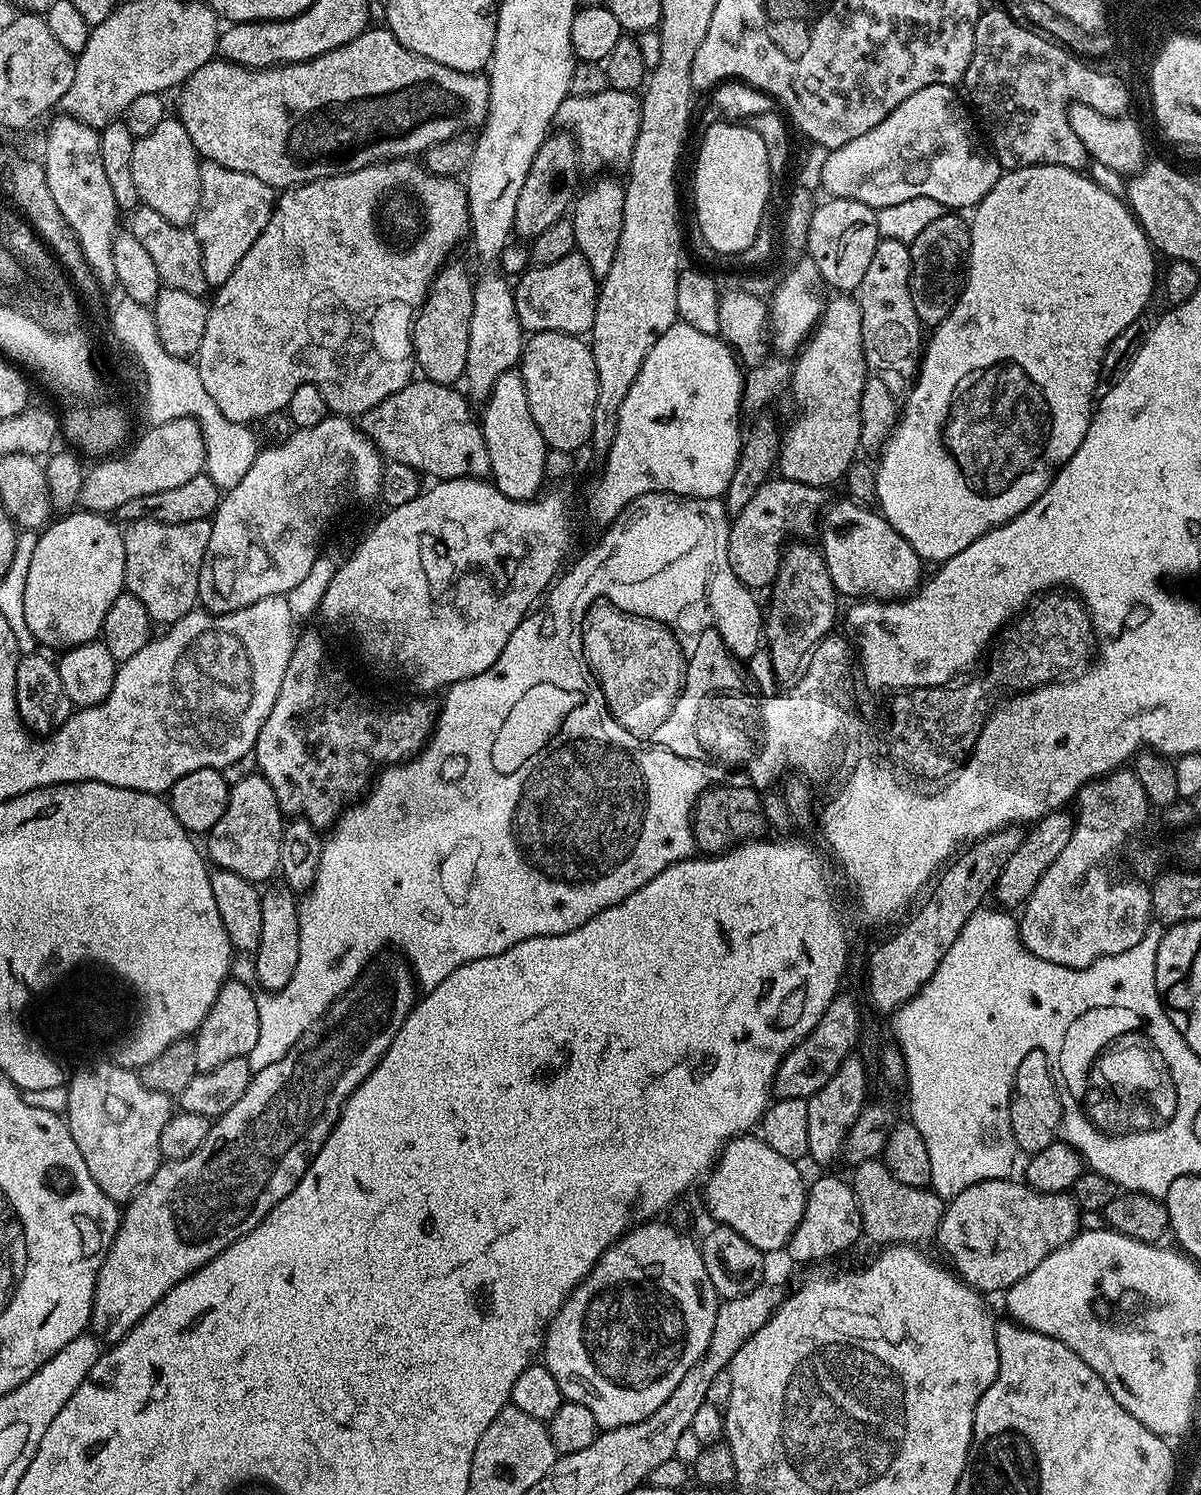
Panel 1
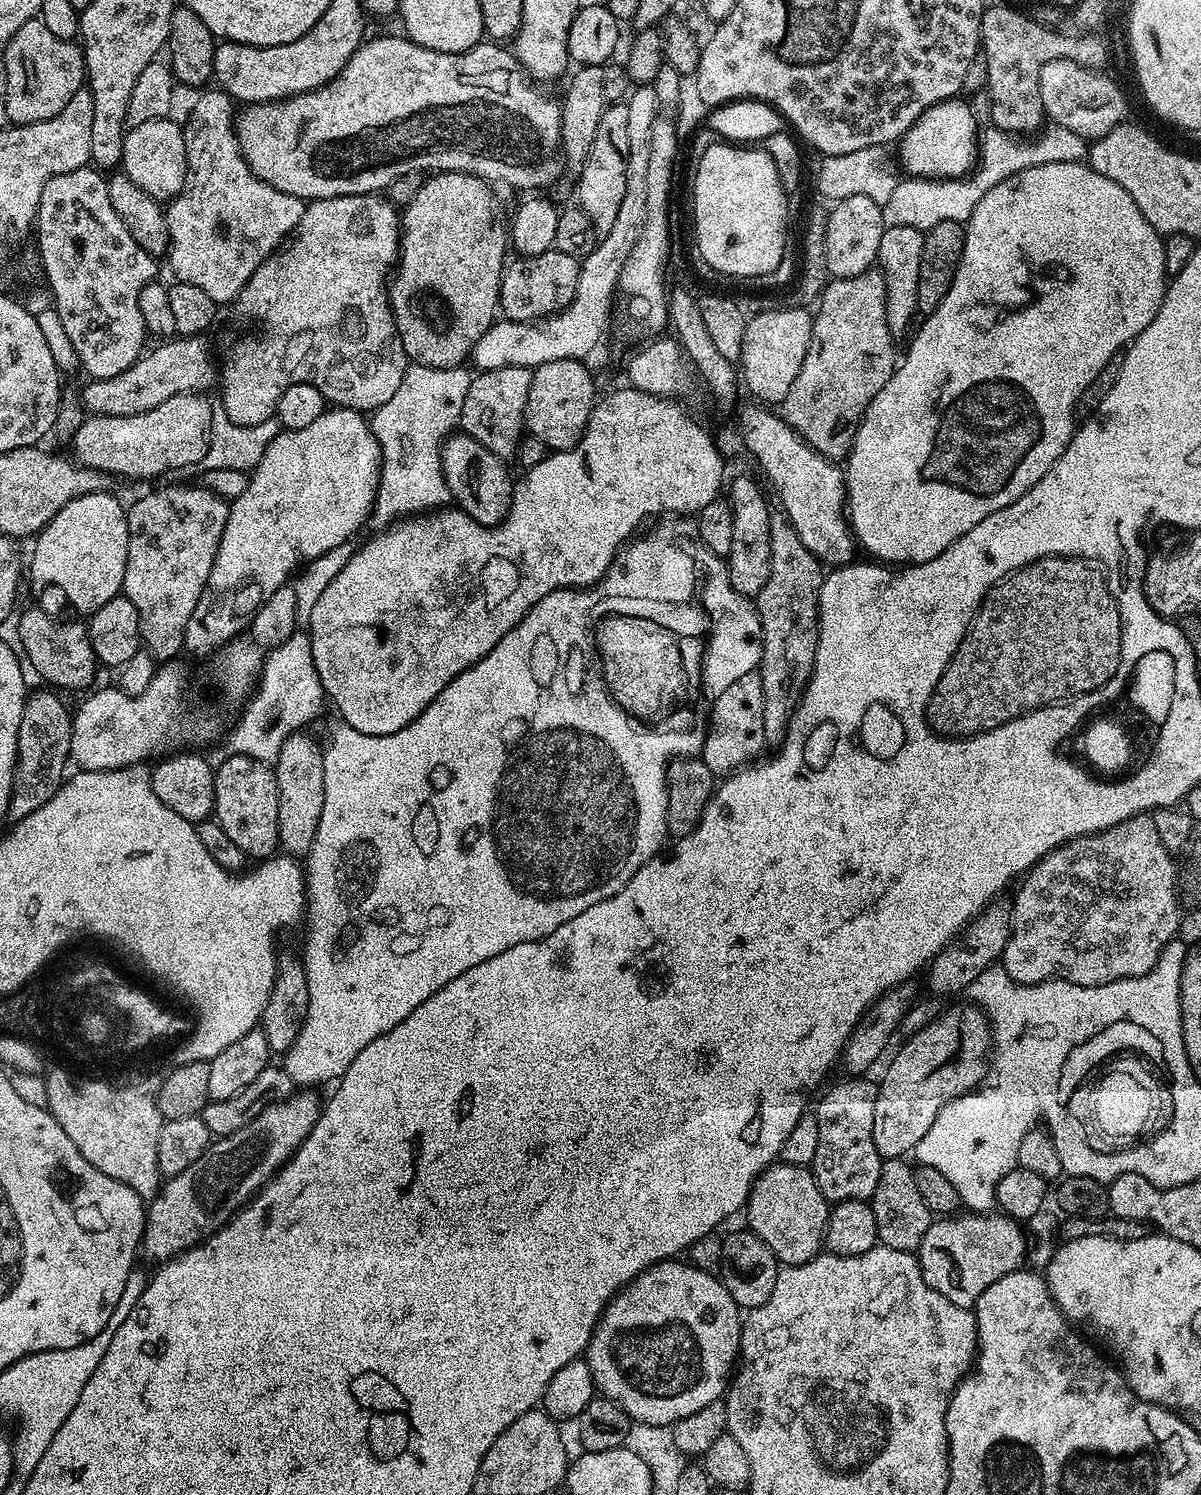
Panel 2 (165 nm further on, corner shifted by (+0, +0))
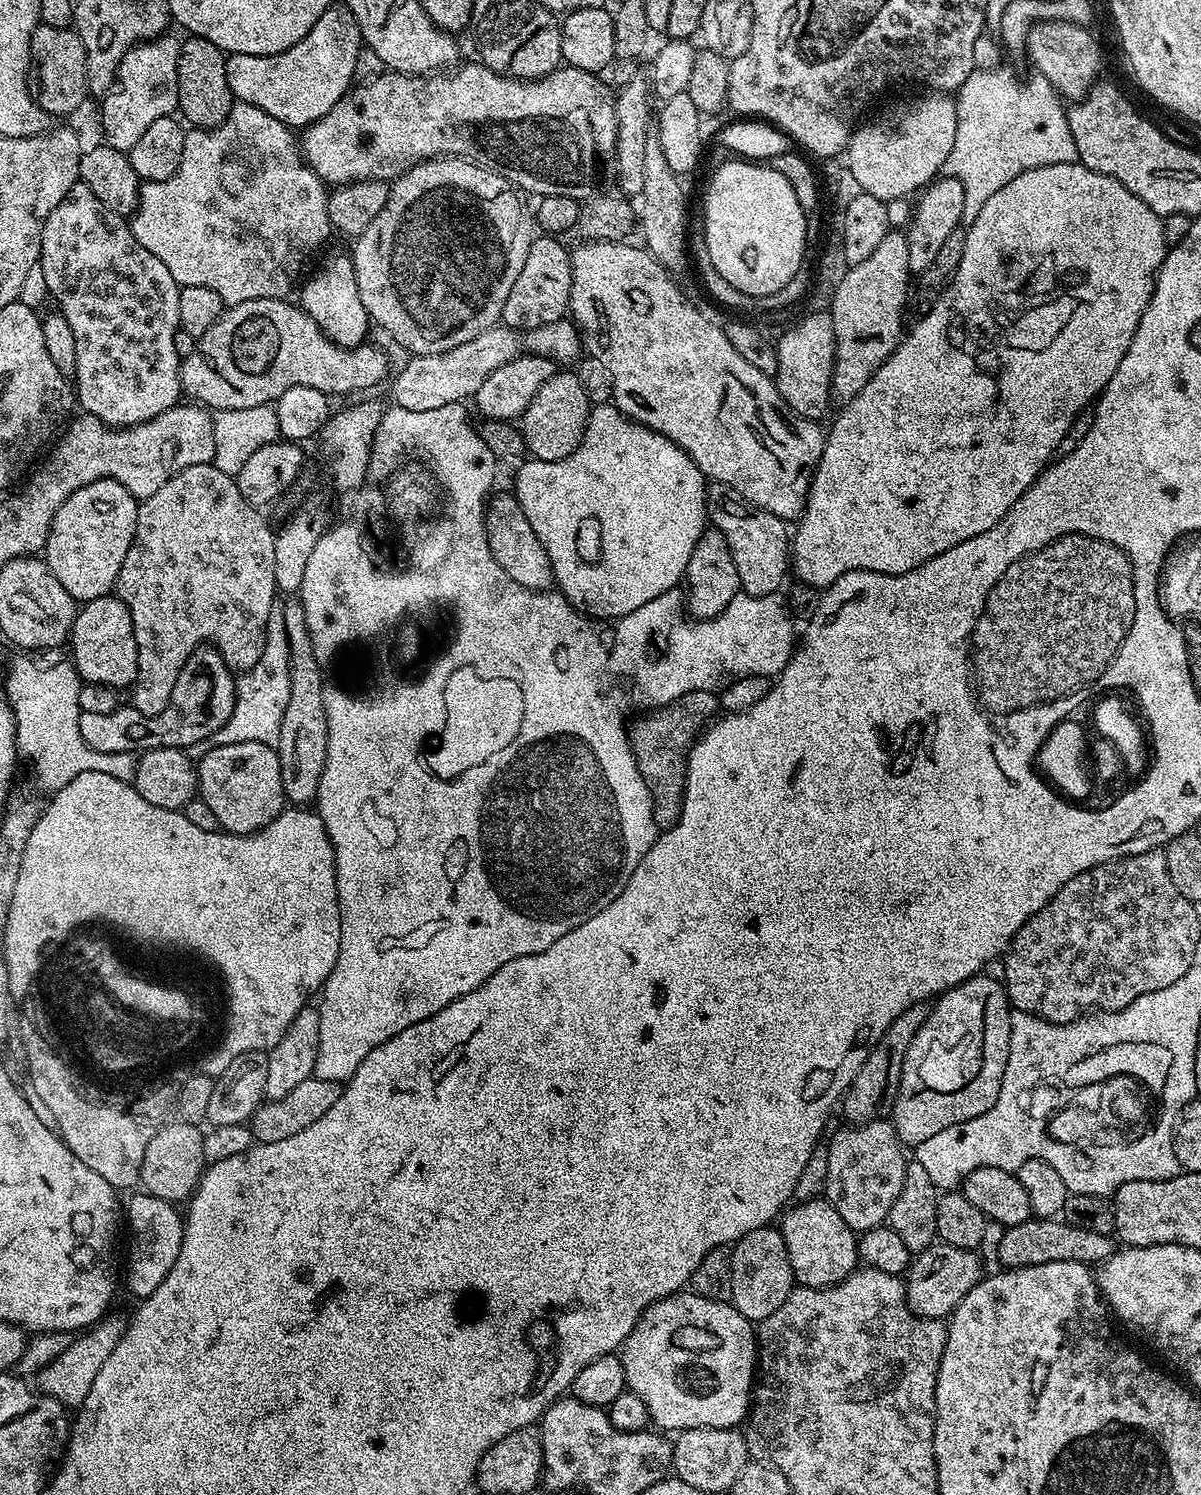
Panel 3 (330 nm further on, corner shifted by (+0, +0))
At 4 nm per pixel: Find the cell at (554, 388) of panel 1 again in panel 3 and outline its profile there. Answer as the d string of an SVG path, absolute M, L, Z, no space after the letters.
M558 370L534 394L530 406L526 406L518 427L524 436L527 451L537 460L561 460L578 446L584 437L584 427L588 421L590 403L584 384L572 370Z

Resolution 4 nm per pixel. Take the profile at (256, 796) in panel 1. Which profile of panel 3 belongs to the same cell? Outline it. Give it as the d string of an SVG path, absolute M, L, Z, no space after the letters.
M234 742L218 746L199 757L196 770L199 799L210 806L220 828L233 836L261 832L286 807L282 790L282 768L271 744Z

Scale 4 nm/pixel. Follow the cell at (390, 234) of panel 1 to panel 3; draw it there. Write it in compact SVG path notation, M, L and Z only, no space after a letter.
M344 254L326 261L324 268L318 269L309 278L304 288L302 307L335 344L355 348L357 344L365 343L367 336L364 335L370 329L370 321L366 306L362 306L362 298L358 298L358 282L354 282L351 255Z

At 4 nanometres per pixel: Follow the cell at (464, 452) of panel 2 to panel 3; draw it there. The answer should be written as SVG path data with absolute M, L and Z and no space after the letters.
M493 495L484 505L484 525L486 526L484 540L490 546L490 554L494 554L494 562L498 562L498 566L502 566L508 579L514 581L518 586L522 586L526 592L543 593L553 587L550 558L542 546L538 534L534 534L534 526L530 526L530 518L526 518L515 495Z

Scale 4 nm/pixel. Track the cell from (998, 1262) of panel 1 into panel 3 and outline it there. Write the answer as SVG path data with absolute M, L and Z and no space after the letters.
M943 1242L931 1244L926 1250L915 1253L906 1273L904 1299L915 1316L927 1320L944 1320L966 1298L966 1294L982 1278L980 1260L970 1248L950 1246Z

